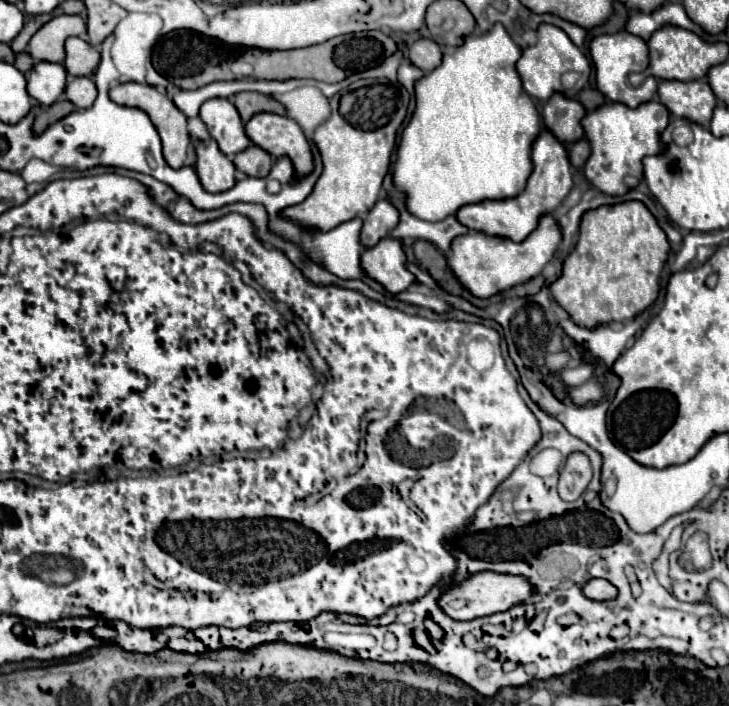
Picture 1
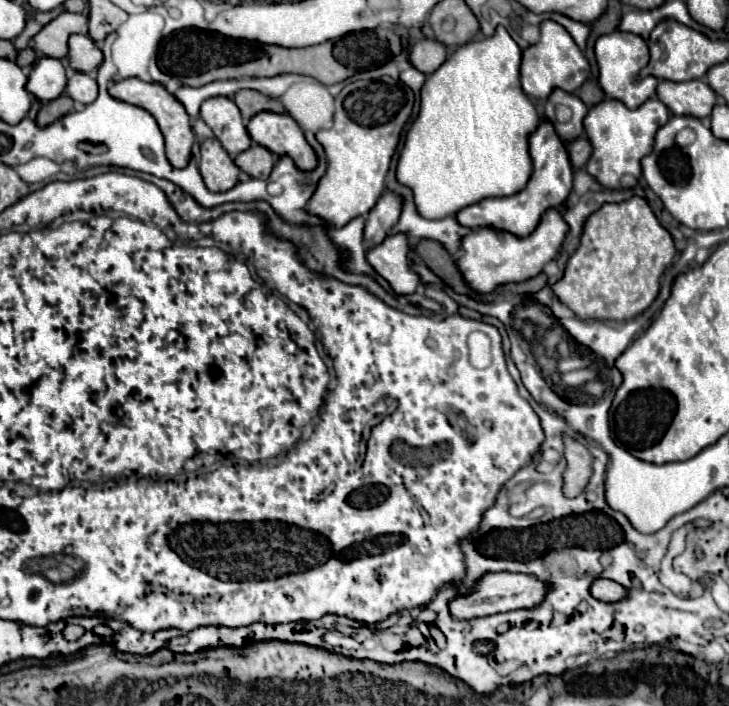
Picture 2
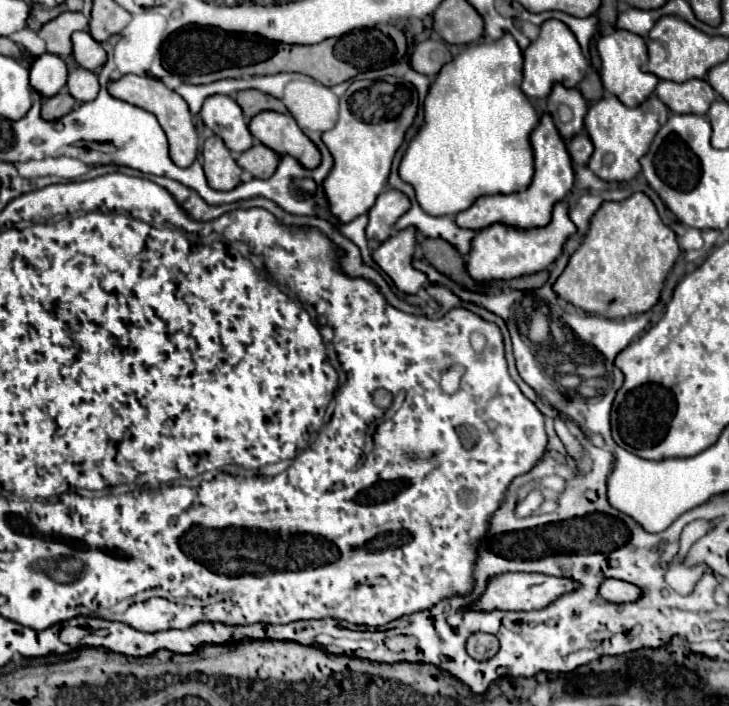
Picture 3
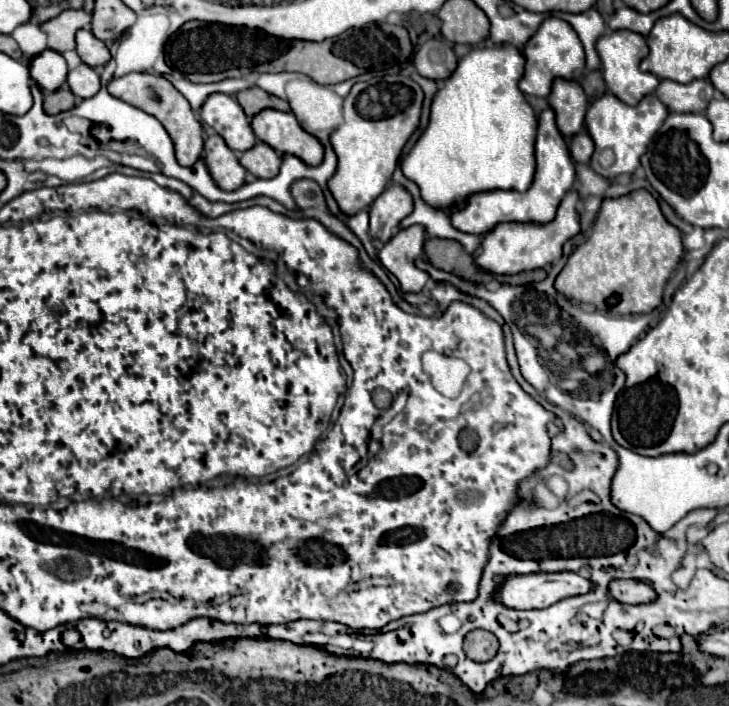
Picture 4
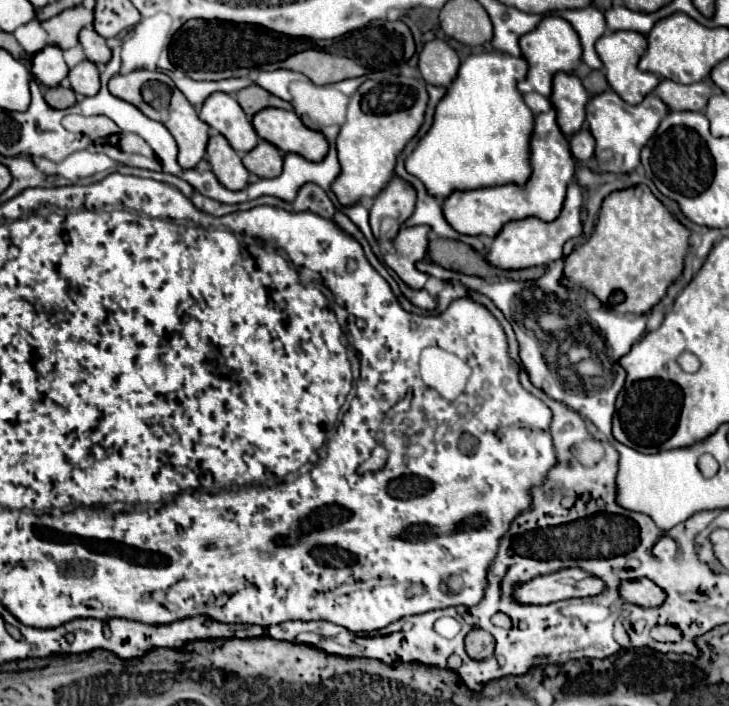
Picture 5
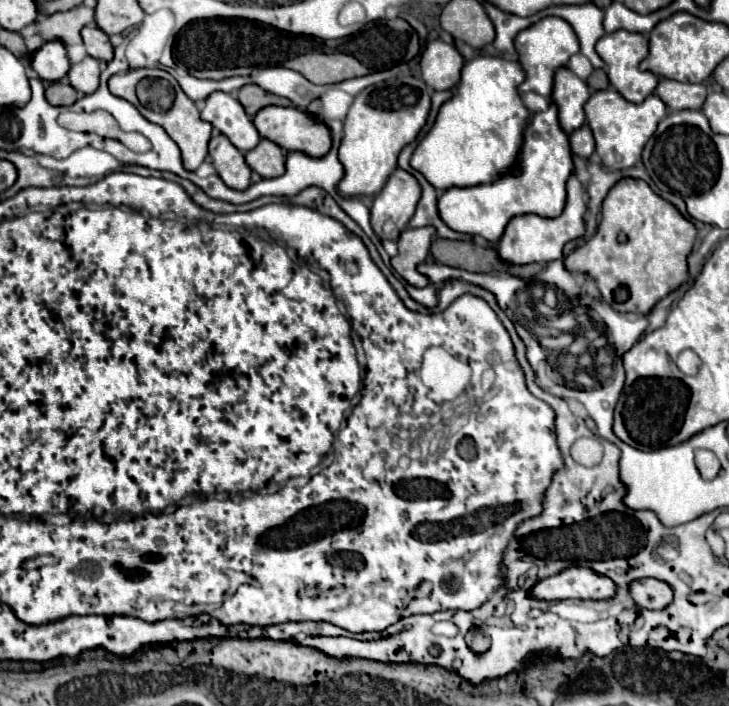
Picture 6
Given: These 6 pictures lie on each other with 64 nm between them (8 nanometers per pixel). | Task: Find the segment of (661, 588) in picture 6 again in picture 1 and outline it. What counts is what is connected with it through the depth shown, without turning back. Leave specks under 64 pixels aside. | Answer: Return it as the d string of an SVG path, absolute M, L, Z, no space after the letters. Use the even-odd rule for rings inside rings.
M588 580L582 588L584 596L590 600L612 600L616 596L616 588L608 580Z

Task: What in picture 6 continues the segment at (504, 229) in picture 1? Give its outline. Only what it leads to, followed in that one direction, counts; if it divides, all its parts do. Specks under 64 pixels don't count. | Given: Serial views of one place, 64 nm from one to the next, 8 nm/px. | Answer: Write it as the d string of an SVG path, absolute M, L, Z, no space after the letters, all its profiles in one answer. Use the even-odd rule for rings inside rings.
M550 104L546 112L532 116L532 124L524 132L524 144L520 154L520 172L498 178L492 184L480 184L474 188L450 188L438 200L440 218L456 232L482 236L490 242L498 242L506 224L514 216L538 214L544 218L556 218L566 204L566 180L574 170L568 136L558 124L556 104Z

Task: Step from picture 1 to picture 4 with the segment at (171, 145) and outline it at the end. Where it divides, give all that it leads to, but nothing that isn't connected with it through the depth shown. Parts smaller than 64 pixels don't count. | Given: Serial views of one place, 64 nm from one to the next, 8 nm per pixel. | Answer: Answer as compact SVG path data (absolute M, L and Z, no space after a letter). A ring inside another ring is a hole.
M132 72L122 78L114 78L108 84L108 92L160 120L160 124L166 128L166 132L170 134L170 138L174 142L174 152L176 152L176 160L180 166L192 166L200 158L202 146L204 146L202 124L196 120L188 100L164 76L154 76L154 74L146 74L146 72Z

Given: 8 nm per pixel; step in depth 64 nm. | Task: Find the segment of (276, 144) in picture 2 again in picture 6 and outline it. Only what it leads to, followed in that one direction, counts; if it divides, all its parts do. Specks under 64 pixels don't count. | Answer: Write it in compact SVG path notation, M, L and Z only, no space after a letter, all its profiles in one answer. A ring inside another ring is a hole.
M268 106L262 108L256 116L254 116L254 126L258 130L258 134L262 138L268 138L272 142L276 142L280 148L288 150L288 152L304 152L306 156L312 158L322 158L328 154L330 146L332 146L332 138L330 138L330 130L316 122L312 116L308 116L306 112L300 112L296 108L280 108L280 106Z

